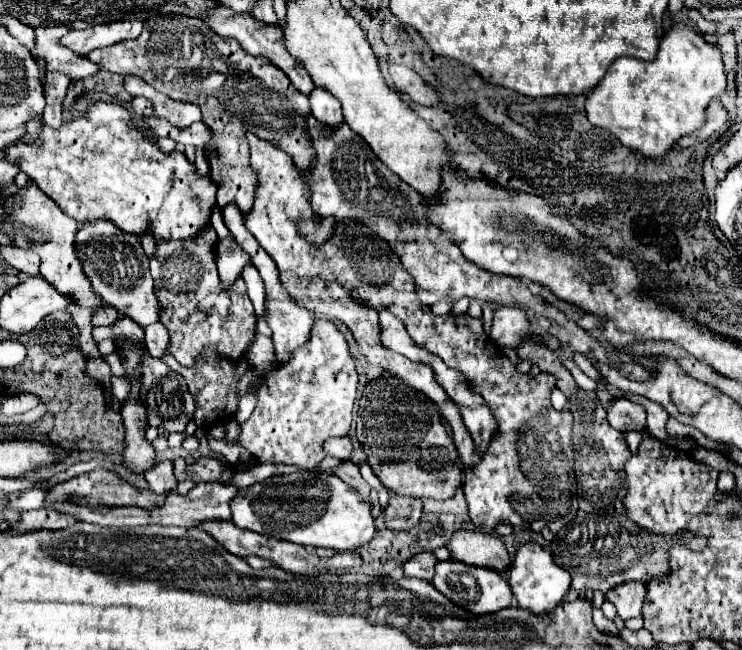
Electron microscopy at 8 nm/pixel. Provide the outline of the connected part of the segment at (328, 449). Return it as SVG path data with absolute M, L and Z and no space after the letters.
M348 437L328 439L328 441L324 443L324 453L330 455L330 457L336 457L336 459L350 459L352 443L350 443Z

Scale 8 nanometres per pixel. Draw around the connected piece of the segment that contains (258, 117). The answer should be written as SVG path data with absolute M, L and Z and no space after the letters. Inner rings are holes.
M184 15L152 17L144 23L144 31L138 39L96 49L88 55L88 59L100 65L100 69L112 73L142 77L154 89L166 95L180 95L180 101L196 103L202 109L202 121L212 129L209 143L209 150L213 151L210 158L212 173L227 174L210 175L216 183L224 183L218 191L218 207L234 203L242 215L252 209L258 175L250 167L246 133L254 133L256 137L286 151L296 163L302 179L308 179L314 169L316 151L308 133L308 97L302 95L290 83L286 73L266 57L254 57L244 51L236 39L216 35L202 19ZM210 73L222 73L226 79L206 79ZM228 103L232 103L232 113L226 109Z

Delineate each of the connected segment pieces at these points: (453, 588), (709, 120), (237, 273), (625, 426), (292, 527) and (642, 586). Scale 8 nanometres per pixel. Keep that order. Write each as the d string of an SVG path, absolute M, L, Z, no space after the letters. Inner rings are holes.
M440 561L436 565L436 575L432 585L442 595L446 595L454 605L466 609L476 617L494 615L506 607L512 607L514 601L512 589L502 575L498 575L496 571L486 571L486 567L468 567L466 563L458 563L458 561Z
M712 99L712 103L710 103L708 109L706 109L706 123L704 123L700 129L696 129L694 133L690 133L690 135L686 135L686 137L680 137L680 139L674 143L674 147L684 149L684 147L698 145L698 143L706 141L710 135L722 133L724 125L726 125L726 109L722 107L720 99Z
M228 235L226 239L218 239L214 243L214 251L216 251L216 267L218 267L220 285L226 291L228 287L232 287L232 283L238 277L242 277L242 269L250 265L252 261L250 261L250 255L242 251L242 247L236 243L232 235Z
M616 399L608 409L608 421L622 433L646 431L646 409L628 399Z
M298 469L290 475L270 477L252 487L240 489L230 501L232 521L240 529L288 539L304 547L330 547L334 551L354 551L374 537L372 503L364 501L354 487L332 473Z
M630 581L622 583L606 593L606 599L616 605L618 615L626 621L642 615L642 605L646 601L646 583Z

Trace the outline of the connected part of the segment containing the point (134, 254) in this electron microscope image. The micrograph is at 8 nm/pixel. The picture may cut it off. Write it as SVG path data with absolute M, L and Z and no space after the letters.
M88 223L76 239L76 253L84 263L84 271L92 281L94 291L120 313L134 319L140 327L148 327L160 319L160 301L154 293L150 261L142 251L140 239L116 231L112 223Z

